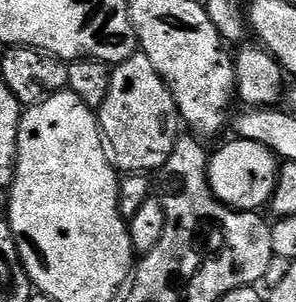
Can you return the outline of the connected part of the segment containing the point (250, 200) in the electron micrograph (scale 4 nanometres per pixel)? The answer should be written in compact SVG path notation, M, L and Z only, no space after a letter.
M236 137L230 139L230 143L223 144L209 156L209 184L213 196L235 211L260 212L261 206L264 203L266 206L273 198L273 191L277 187L279 160L263 145L255 145L255 141Z

